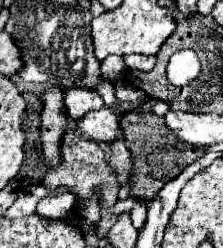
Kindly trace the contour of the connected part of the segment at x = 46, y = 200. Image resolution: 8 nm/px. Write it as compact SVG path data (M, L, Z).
M61 193L61 195L49 195L49 197L43 197L37 205L37 211L43 215L43 217L53 217L53 219L61 219L61 217L67 217L71 215L71 205L75 203L75 199L71 197L71 193Z

